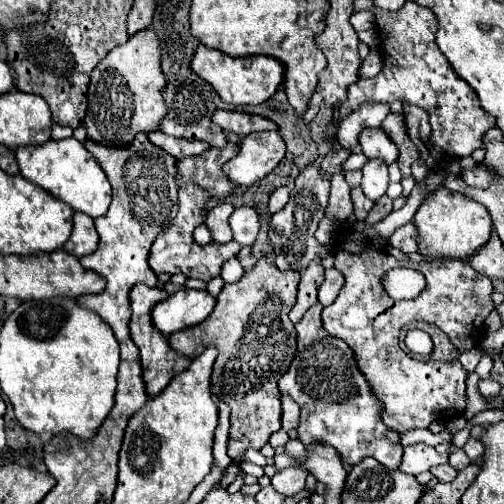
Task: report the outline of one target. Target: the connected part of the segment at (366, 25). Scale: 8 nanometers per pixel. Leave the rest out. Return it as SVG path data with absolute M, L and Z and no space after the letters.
M362 10L362 12L354 12L352 18L350 18L350 24L356 32L362 32L362 30L370 30L374 28L374 14L370 10Z

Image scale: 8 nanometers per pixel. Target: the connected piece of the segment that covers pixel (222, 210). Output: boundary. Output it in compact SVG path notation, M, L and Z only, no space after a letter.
M220 202L216 208L212 208L206 214L204 224L210 230L214 242L230 242L232 240L232 230L230 230L230 224L228 224L228 218L230 218L232 212L234 212L232 204Z

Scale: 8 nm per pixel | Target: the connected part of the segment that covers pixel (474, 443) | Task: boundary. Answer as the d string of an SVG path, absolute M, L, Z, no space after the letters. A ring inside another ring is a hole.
M470 438L470 440L466 442L466 446L464 446L464 452L466 452L466 456L470 458L470 462L476 462L476 460L484 454L484 446L480 444L480 440Z

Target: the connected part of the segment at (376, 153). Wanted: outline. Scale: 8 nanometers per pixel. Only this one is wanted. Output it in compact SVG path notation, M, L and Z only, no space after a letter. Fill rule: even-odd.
M362 128L358 142L368 158L382 158L392 164L398 158L398 148L382 128Z

